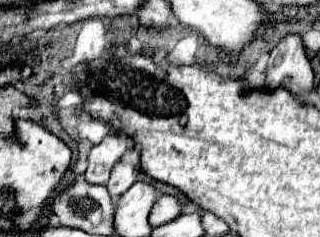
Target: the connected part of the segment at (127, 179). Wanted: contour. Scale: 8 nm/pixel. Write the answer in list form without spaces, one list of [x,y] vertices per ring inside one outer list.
[[[118,162],[112,170],[112,176],[108,180],[108,192],[114,200],[118,200],[120,194],[124,194],[124,190],[128,190],[132,184],[136,182],[136,168],[132,164],[126,162]]]

